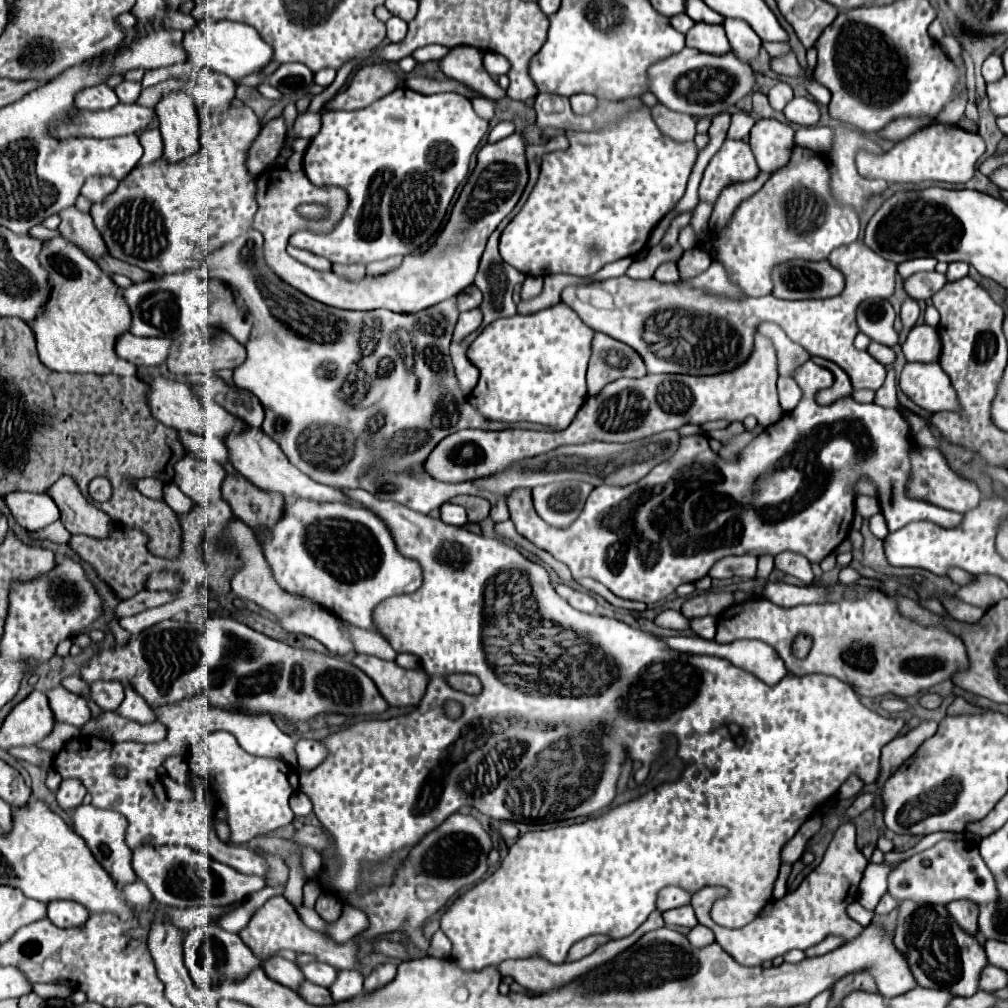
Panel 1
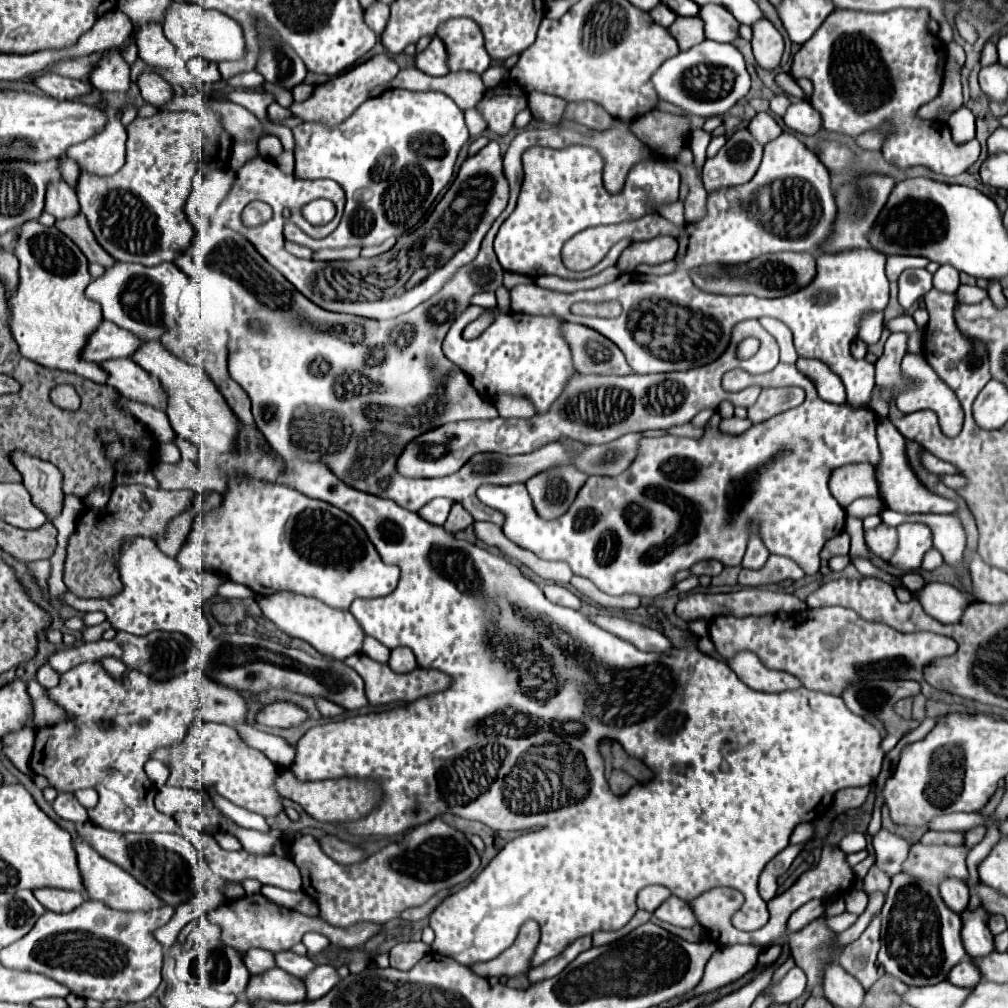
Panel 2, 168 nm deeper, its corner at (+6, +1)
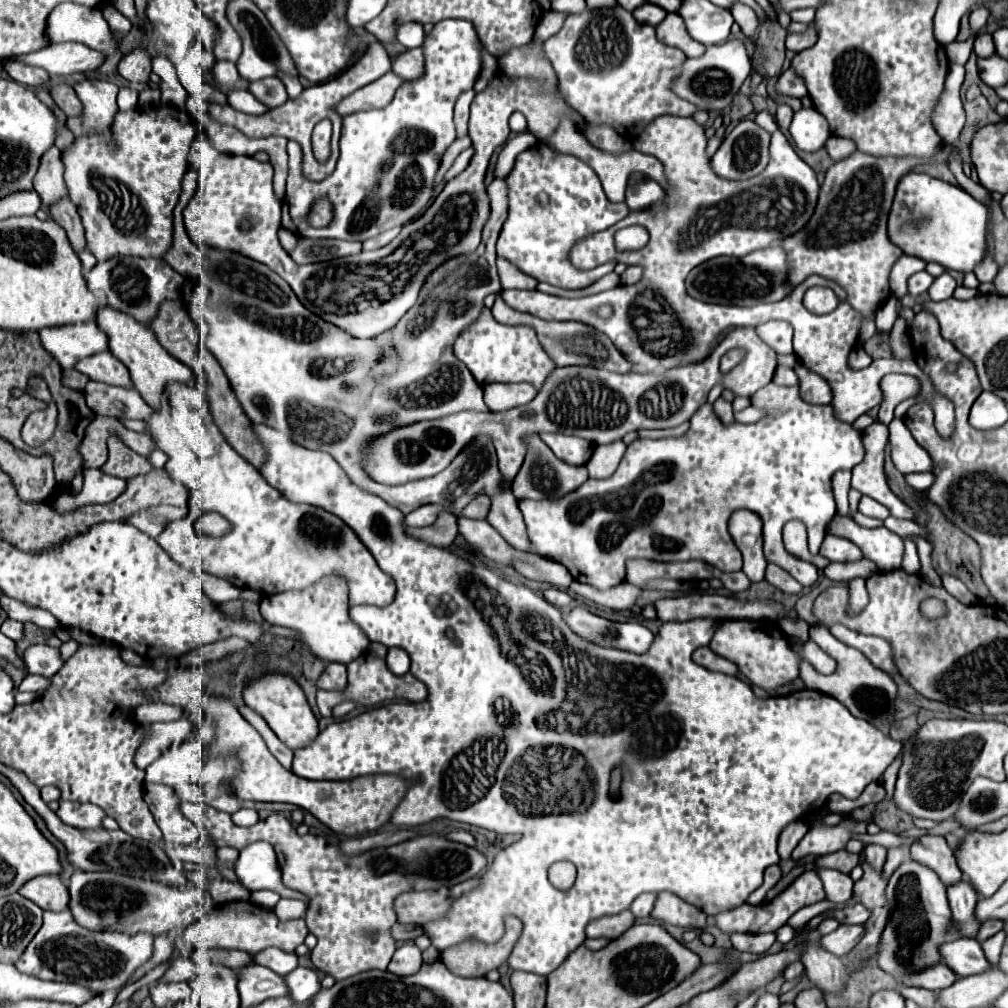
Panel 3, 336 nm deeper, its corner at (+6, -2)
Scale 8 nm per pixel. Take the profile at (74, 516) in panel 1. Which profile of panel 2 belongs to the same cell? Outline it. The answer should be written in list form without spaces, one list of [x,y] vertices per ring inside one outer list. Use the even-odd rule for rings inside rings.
[[[22,451],[12,453],[16,469],[22,473],[24,487],[30,491],[32,501],[40,507],[50,521],[54,521],[64,509],[62,473],[48,461],[34,459]]]

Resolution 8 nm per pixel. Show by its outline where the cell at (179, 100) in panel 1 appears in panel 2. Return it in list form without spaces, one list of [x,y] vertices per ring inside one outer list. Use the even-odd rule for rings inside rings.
[[[142,73],[138,79],[138,87],[140,87],[144,101],[156,109],[166,107],[174,97],[172,85],[164,81],[158,73]]]

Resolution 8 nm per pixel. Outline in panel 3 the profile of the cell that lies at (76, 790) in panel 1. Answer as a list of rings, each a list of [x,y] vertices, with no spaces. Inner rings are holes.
[[[60,802],[58,808],[58,818],[72,826],[72,828],[102,828],[102,818],[106,816],[102,808],[92,806],[92,804],[80,804],[80,802]]]

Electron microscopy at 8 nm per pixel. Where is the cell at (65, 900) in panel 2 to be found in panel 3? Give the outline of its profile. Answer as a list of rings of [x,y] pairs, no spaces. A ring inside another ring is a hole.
[[[58,876],[32,878],[32,880],[28,880],[28,884],[24,884],[20,888],[20,894],[24,898],[30,898],[42,910],[54,910],[54,912],[66,910],[68,902],[70,902],[68,888],[62,884],[62,880]]]

